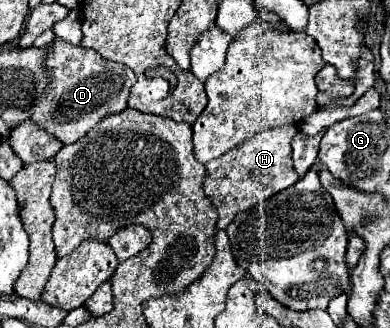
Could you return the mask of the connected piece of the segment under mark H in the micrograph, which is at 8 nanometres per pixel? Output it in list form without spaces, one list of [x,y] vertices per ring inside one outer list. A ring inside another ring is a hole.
[[[273,127],[257,133],[247,139],[239,147],[225,153],[221,159],[209,161],[207,179],[205,179],[205,195],[209,195],[217,207],[219,221],[217,229],[227,229],[227,225],[235,219],[237,213],[251,209],[253,205],[273,197],[275,193],[291,187],[299,175],[293,169],[291,161],[291,139],[297,133],[297,127]]]

